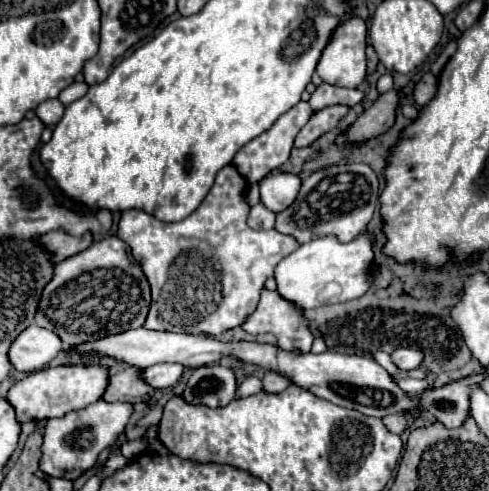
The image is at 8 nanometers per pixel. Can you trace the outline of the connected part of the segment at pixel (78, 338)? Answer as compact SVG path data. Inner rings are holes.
M106 236L54 266L54 276L42 290L34 324L60 336L66 346L76 346L106 334L140 328L148 306L150 288L138 262L132 260L130 248L118 236Z

